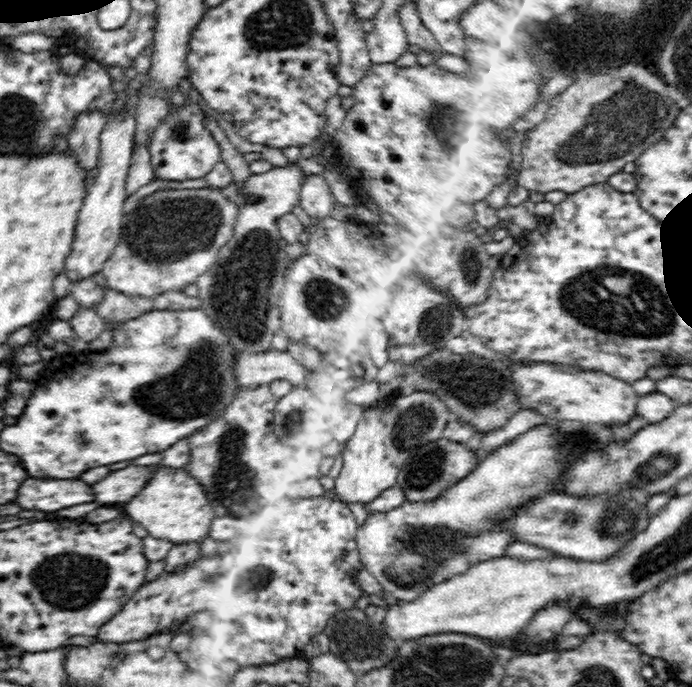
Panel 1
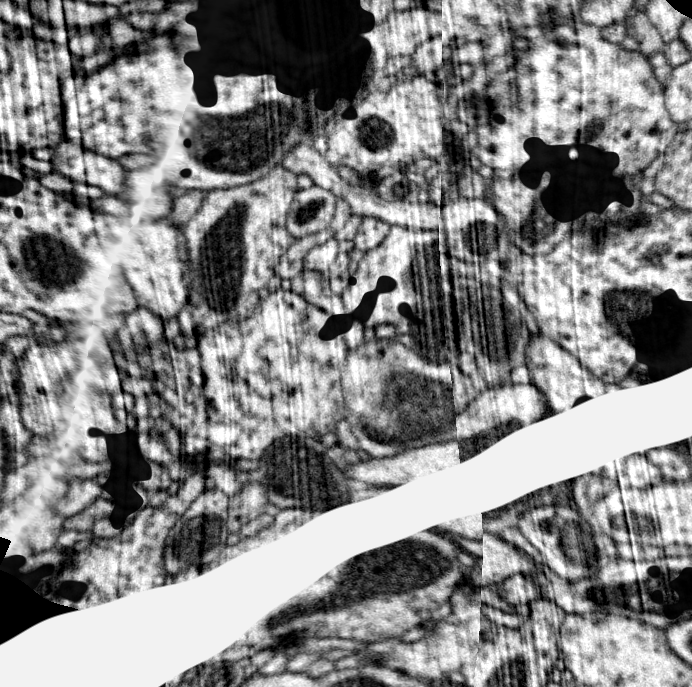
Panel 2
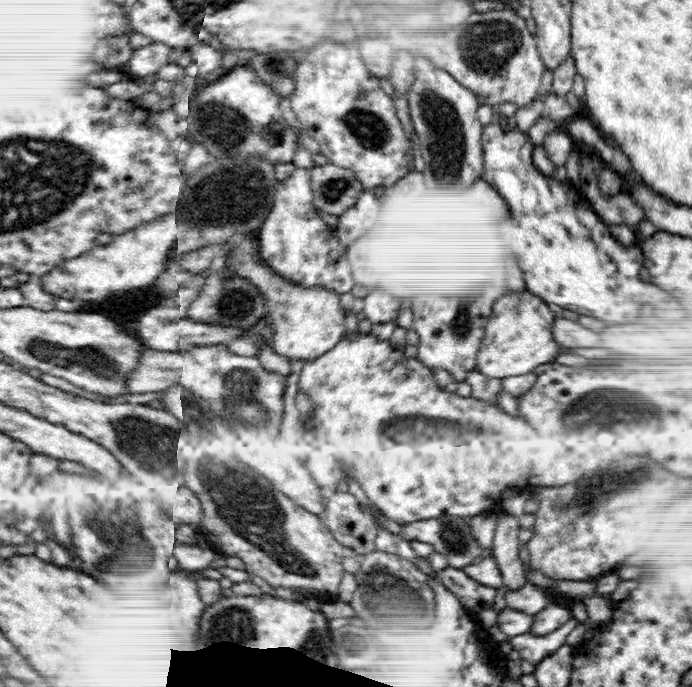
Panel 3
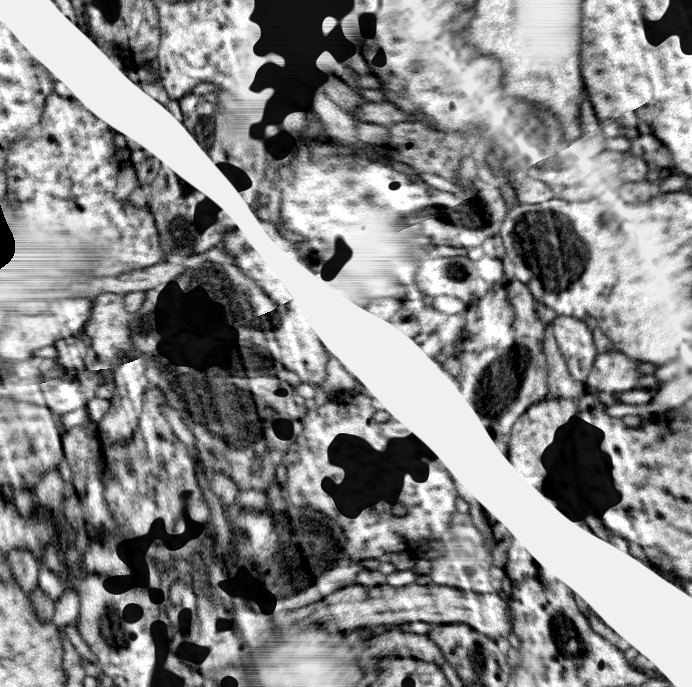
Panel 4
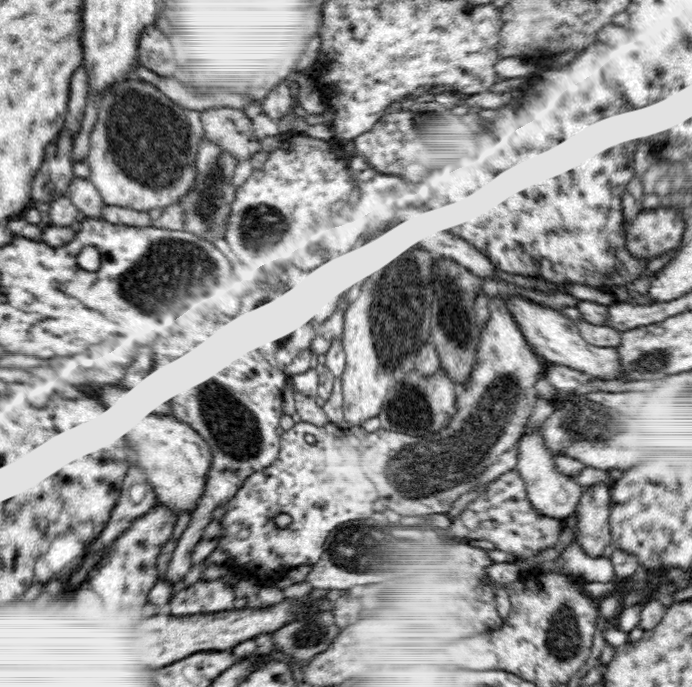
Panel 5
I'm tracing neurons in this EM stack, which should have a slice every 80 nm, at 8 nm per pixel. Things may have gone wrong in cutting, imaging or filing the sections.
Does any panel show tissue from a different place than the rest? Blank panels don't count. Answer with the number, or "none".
none

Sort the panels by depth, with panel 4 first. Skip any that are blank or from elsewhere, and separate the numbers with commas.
4, 5, 2, 1, 3

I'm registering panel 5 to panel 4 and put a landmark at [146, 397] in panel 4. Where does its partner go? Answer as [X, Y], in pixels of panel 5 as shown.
[512, 464]

